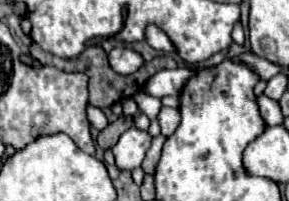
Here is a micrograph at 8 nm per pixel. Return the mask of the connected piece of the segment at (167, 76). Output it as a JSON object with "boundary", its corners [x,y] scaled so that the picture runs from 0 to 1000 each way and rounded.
{"boundary":[[[640,328],[640,338],[606,338],[606,348],[550,348],[543,368],[529,368],[516,388],[516,408],[502,418],[495,458],[516,478],[619,478],[626,468],[626,428],[640,428],[640,408],[654,408],[654,388],[675,368],[668,328]]]}

